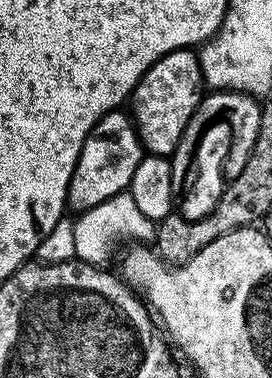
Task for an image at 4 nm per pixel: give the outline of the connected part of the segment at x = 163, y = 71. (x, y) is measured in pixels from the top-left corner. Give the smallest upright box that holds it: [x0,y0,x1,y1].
[131,48,206,157]

